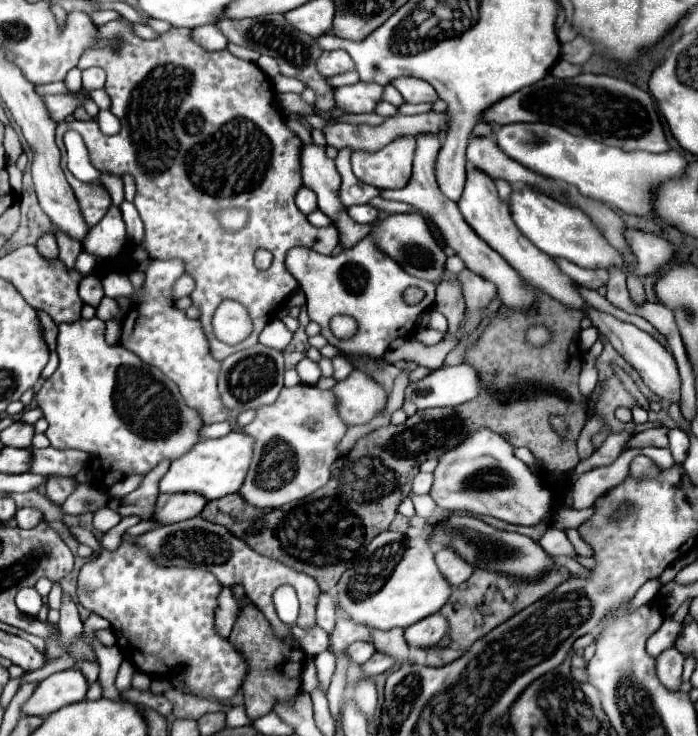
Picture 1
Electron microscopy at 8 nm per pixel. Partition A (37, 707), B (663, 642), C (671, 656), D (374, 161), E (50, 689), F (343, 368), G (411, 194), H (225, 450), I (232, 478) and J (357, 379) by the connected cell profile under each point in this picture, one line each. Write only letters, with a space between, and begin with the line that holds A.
A E
B
C
D
F
G
H I
J

